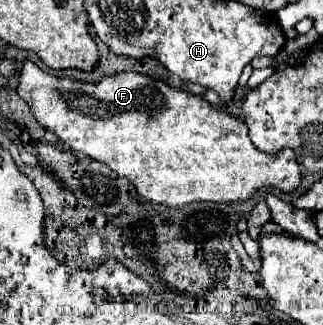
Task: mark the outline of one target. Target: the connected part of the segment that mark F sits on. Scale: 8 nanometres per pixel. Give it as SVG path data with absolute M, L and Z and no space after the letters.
M26 59L18 71L16 91L28 103L36 121L42 123L42 127L50 129L66 147L80 151L94 161L106 163L114 173L130 179L136 191L152 203L166 207L184 207L192 201L232 203L248 199L260 187L276 187L290 193L300 185L302 179L302 167L298 165L294 151L288 147L274 155L258 151L252 145L248 127L242 119L236 119L226 111L212 107L198 95L170 87L168 83L152 79L148 75L124 71L88 83L74 77L58 77L46 73L36 63Z

